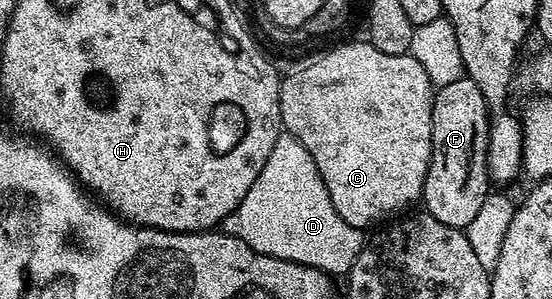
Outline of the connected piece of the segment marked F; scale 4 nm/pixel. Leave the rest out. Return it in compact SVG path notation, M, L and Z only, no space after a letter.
M465 77L434 92L432 153L421 202L426 203L425 214L436 217L436 221L444 221L444 225L466 228L472 217L476 217L480 205L484 205L486 196L491 194L492 184L486 164L491 114L484 93Z

